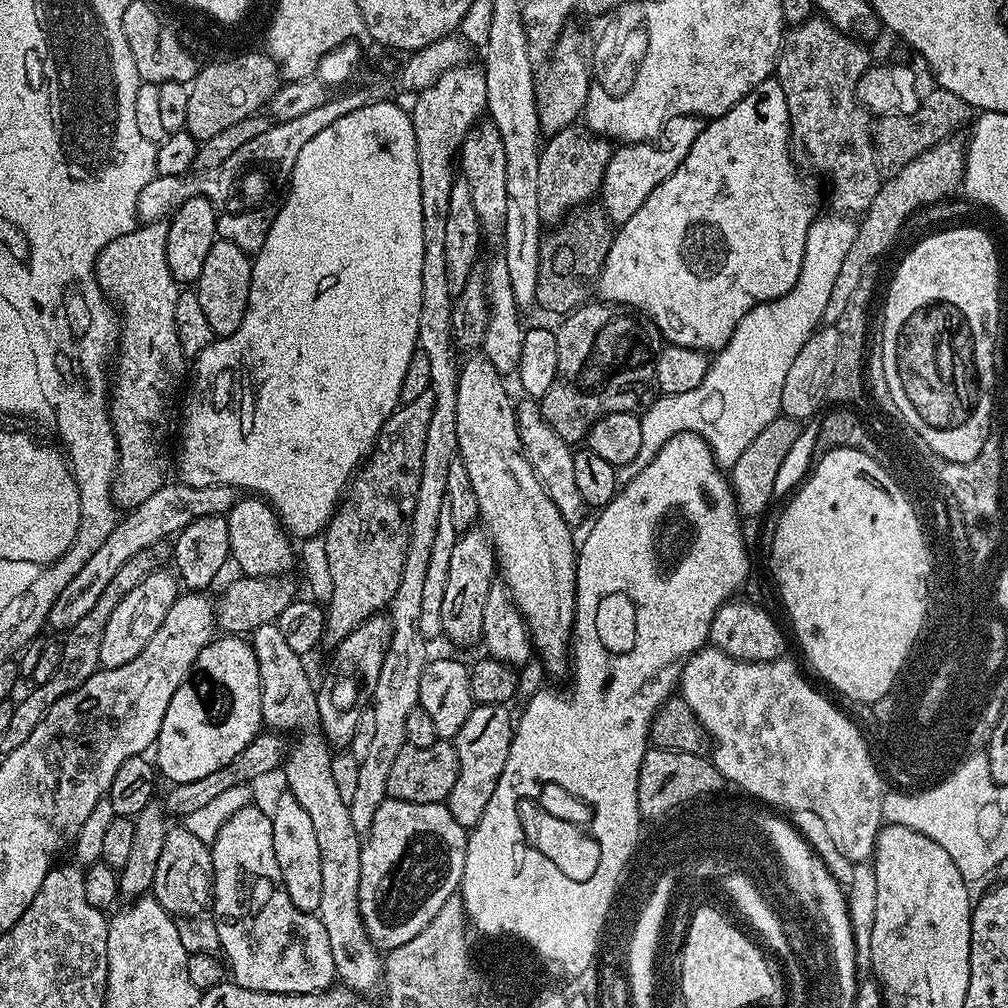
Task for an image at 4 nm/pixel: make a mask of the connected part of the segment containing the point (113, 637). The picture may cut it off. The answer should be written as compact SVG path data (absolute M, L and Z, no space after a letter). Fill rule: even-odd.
M157 570L142 578L142 582L138 582L138 586L134 586L118 606L114 606L114 614L110 614L110 622L106 622L106 634L102 634L101 668L117 668L126 666L126 662L134 662L134 658L146 650L146 642L154 638L158 626L162 626L178 595L177 577L171 571L163 571Z

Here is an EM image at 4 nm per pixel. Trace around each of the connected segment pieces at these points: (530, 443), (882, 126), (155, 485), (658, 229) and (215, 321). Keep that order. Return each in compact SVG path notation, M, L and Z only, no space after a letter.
M532 398L521 399L516 404L516 421L520 431L520 444L524 448L524 456L530 462L538 482L550 494L554 506L562 514L562 518L569 526L577 526L584 520L586 505L582 494L578 494L578 486L574 475L574 452L573 449L544 420L544 415L540 412L539 403Z
M939 86L933 87L933 92L923 97L920 109L914 114L888 115L881 117L873 129L873 143L877 147L878 156L884 161L885 167L890 170L900 168L908 164L918 154L922 154L930 146L934 146L940 140L947 140L959 124L968 120L970 106L958 94L950 94L950 90Z
M167 219L156 220L152 224L141 223L130 234L118 237L96 255L96 280L122 317L118 355L110 380L108 415L112 417L112 429L118 446L118 466L112 479L110 496L124 510L139 506L169 479L168 435L174 432L172 407L175 404L177 407L178 397L186 384L186 357L182 342L178 342L178 326L174 326L174 310L182 288L176 283L174 274L170 274L170 262L166 262L167 237Z
M769 78L761 82L753 92L746 94L742 102L726 110L726 114L709 119L702 134L698 134L698 142L690 146L690 154L686 154L682 166L678 166L678 170L674 170L674 174L670 174L670 178L666 178L666 182L662 182L662 186L658 186L654 194L650 194L650 198L642 202L634 218L615 229L610 254L606 254L604 269L598 277L599 299L610 304L624 304L647 316L669 344L697 348L705 354L712 354L724 348L734 334L738 322L742 322L742 318L751 308L784 296L792 289L794 282L798 282L798 274L802 270L802 254L806 250L806 234L813 220L817 219L816 203L819 202L820 196L796 171L798 168L793 161L790 147L786 94L782 94L782 86L776 79Z
M219 238L206 253L206 263L202 266L202 274L195 282L194 291L206 319L210 321L213 337L219 338L234 334L238 326L242 326L242 318L246 314L246 306L250 298L250 282L252 281L253 257L249 253L238 250L234 242L226 242Z

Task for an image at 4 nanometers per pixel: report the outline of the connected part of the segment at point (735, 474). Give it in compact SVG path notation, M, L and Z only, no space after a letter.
M786 415L777 416L750 446L746 446L745 452L738 457L738 462L730 470L730 483L732 492L736 496L736 507L740 509L741 517L760 516L768 508L772 495L776 492L776 483L780 480L780 471L792 452L792 447L800 440L801 421L791 420Z

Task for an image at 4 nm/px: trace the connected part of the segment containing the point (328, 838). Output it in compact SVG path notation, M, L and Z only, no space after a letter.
M279 623L258 626L250 634L250 643L254 656L258 658L258 674L260 675L260 693L262 694L262 721L269 729L281 734L300 732L296 745L287 749L282 761L282 773L287 791L298 798L298 804L306 814L310 814L310 822L314 826L314 835L318 841L318 854L322 857L322 902L318 913L322 926L326 926L326 934L330 938L330 954L334 954L336 974L343 987L353 989L361 994L369 994L379 989L384 975L384 962L381 949L366 934L362 914L358 906L358 878L360 877L360 845L362 833L354 830L354 821L350 819L348 804L342 802L338 785L334 782L332 769L333 749L330 747L324 731L320 729L318 718L318 702L316 701L317 685L312 684L308 677L305 657L294 654L293 648L286 643L286 634L282 634Z

